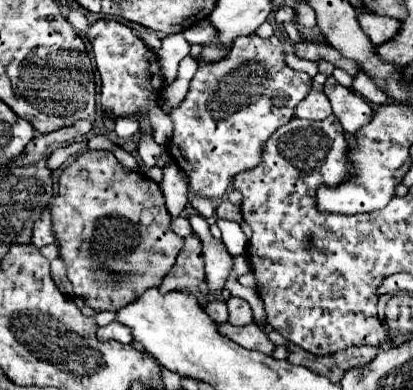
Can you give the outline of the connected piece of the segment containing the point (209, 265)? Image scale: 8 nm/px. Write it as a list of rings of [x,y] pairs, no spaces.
[[[200,215],[188,217],[192,229],[202,241],[204,247],[204,273],[206,273],[206,285],[208,291],[222,291],[224,283],[228,279],[228,273],[232,269],[232,255],[228,253],[226,245],[210,235],[208,223]]]

